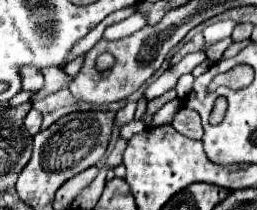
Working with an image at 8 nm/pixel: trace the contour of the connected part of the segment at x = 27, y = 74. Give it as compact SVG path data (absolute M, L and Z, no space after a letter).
M20 67L20 77L22 77L22 89L32 89L38 91L44 87L44 77L36 67Z

